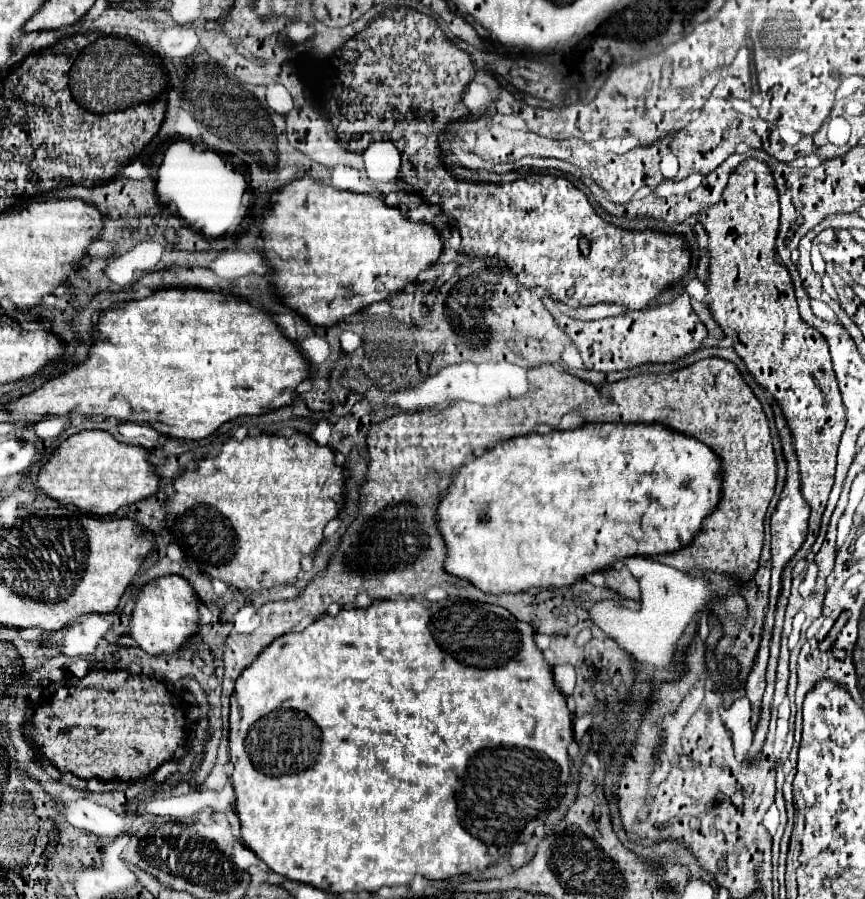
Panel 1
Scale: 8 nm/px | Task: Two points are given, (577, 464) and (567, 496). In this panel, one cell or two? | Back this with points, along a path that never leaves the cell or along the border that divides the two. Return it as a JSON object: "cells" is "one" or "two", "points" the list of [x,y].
{"cells":"one","points":[[569,478]]}

